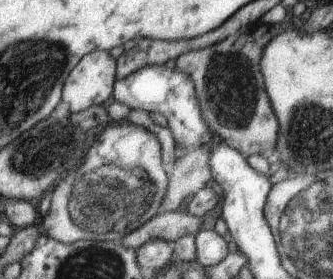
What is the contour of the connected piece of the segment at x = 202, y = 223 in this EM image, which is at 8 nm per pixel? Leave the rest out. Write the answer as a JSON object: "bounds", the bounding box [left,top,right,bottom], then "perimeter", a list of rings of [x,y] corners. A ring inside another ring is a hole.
{"bounds":[121,211,208,250],"perimeter":[[[187,211],[159,213],[141,227],[134,229],[133,233],[121,238],[121,242],[125,247],[137,250],[149,239],[163,239],[173,245],[180,237],[195,236],[203,227],[208,226],[208,223],[207,216],[201,218],[189,214]]]}

